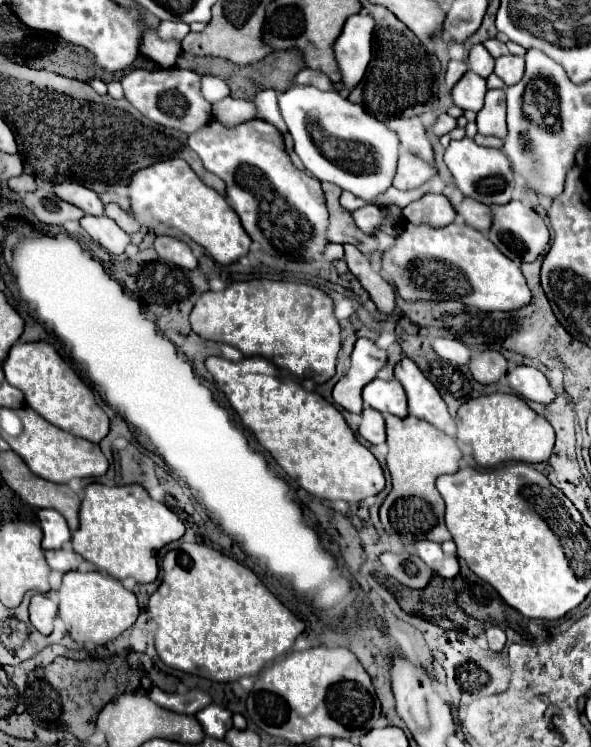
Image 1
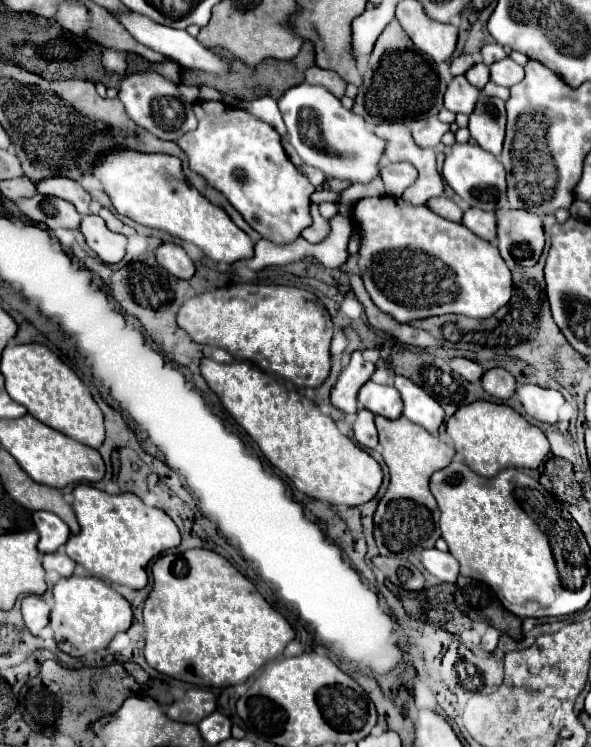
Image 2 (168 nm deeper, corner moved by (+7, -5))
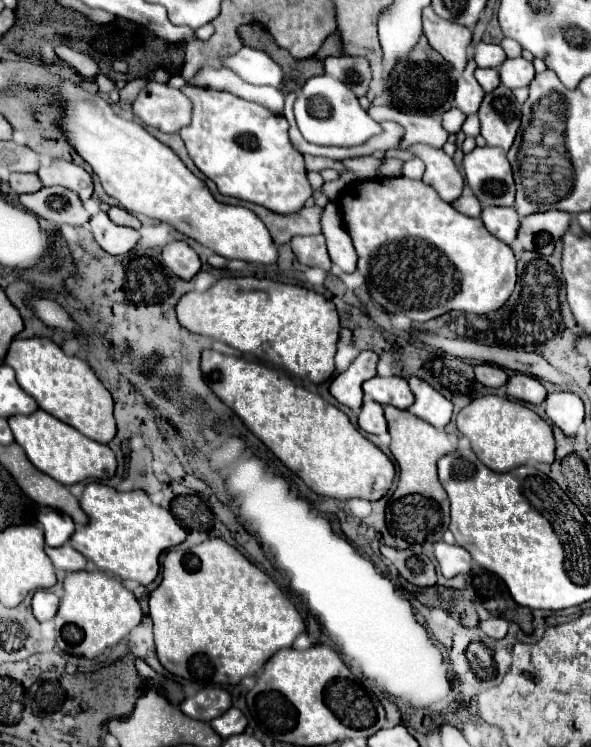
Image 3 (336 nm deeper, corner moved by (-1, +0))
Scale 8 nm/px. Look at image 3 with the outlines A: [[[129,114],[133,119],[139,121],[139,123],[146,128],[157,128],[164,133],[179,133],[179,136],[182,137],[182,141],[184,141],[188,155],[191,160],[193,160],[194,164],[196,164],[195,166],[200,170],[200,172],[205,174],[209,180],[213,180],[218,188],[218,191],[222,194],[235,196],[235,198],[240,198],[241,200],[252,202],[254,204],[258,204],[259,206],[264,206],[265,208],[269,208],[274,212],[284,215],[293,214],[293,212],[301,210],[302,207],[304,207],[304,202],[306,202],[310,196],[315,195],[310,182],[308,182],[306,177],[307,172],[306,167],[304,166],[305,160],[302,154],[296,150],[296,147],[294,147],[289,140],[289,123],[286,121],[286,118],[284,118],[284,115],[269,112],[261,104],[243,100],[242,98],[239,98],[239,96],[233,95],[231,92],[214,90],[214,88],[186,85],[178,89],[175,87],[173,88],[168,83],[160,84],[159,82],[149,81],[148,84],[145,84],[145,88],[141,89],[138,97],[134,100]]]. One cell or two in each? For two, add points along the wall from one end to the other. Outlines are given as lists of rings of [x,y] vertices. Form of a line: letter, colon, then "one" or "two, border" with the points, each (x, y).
A: two, border (180, 89), (192, 106), (190, 121), (179, 132)

